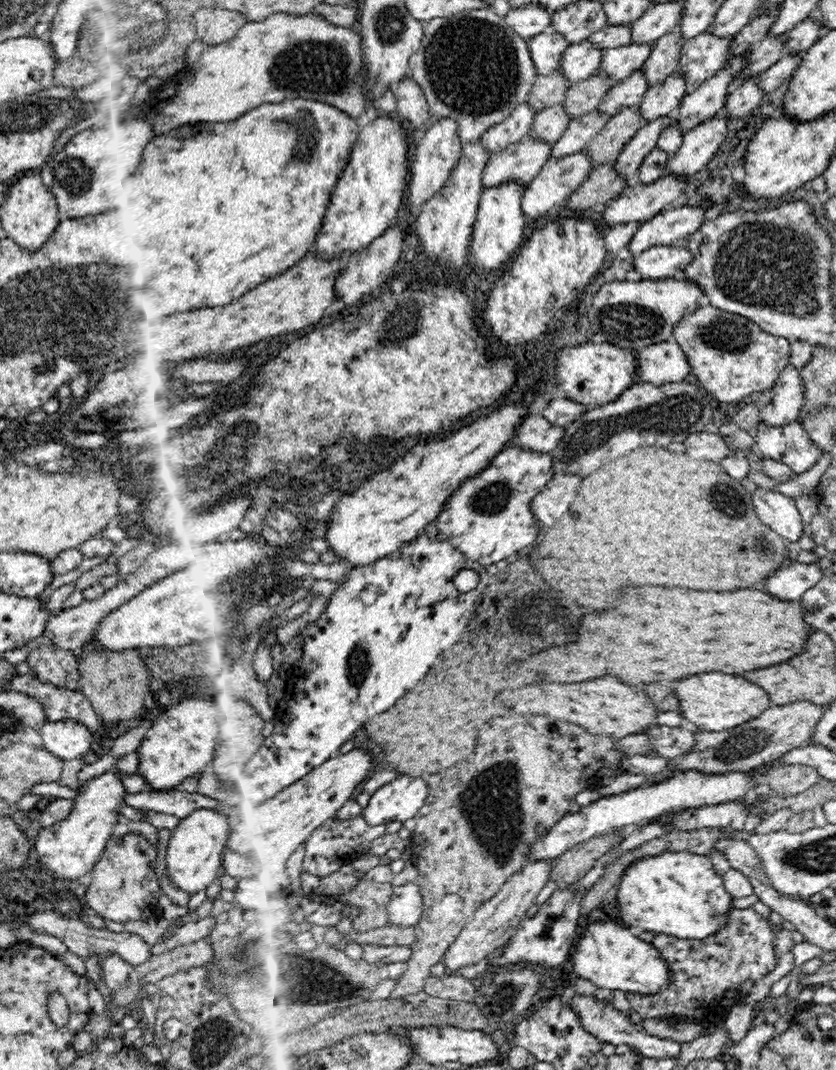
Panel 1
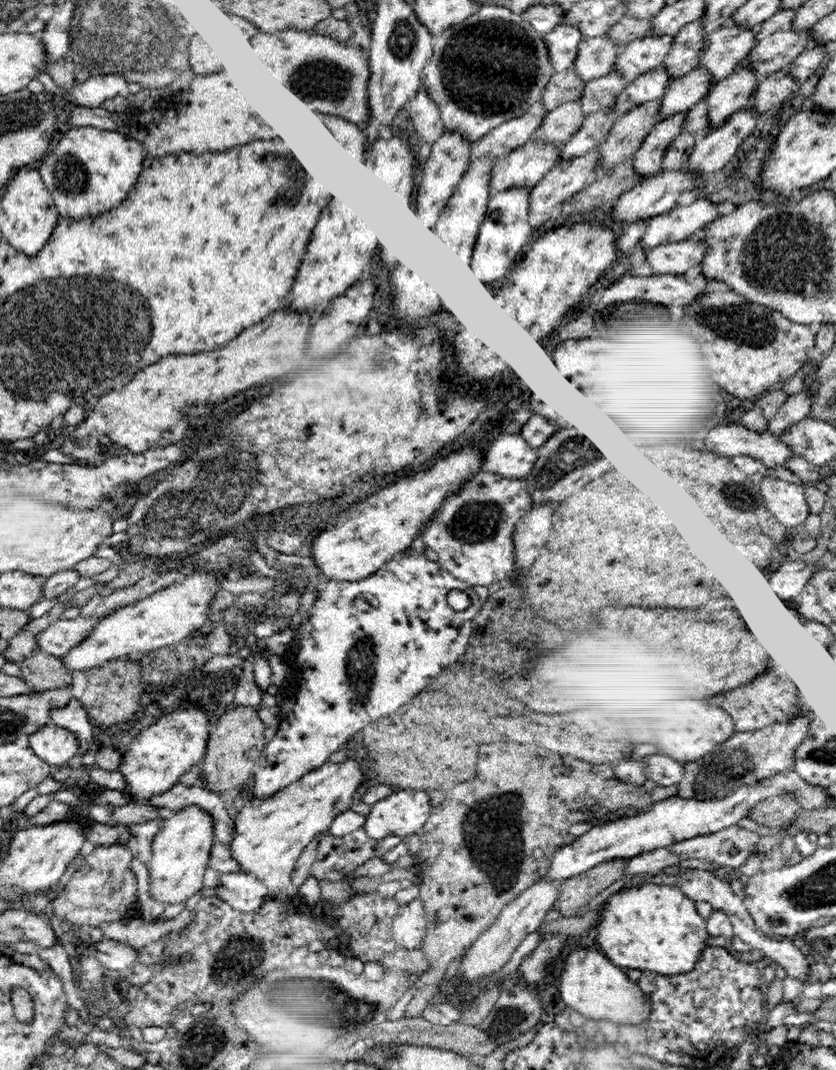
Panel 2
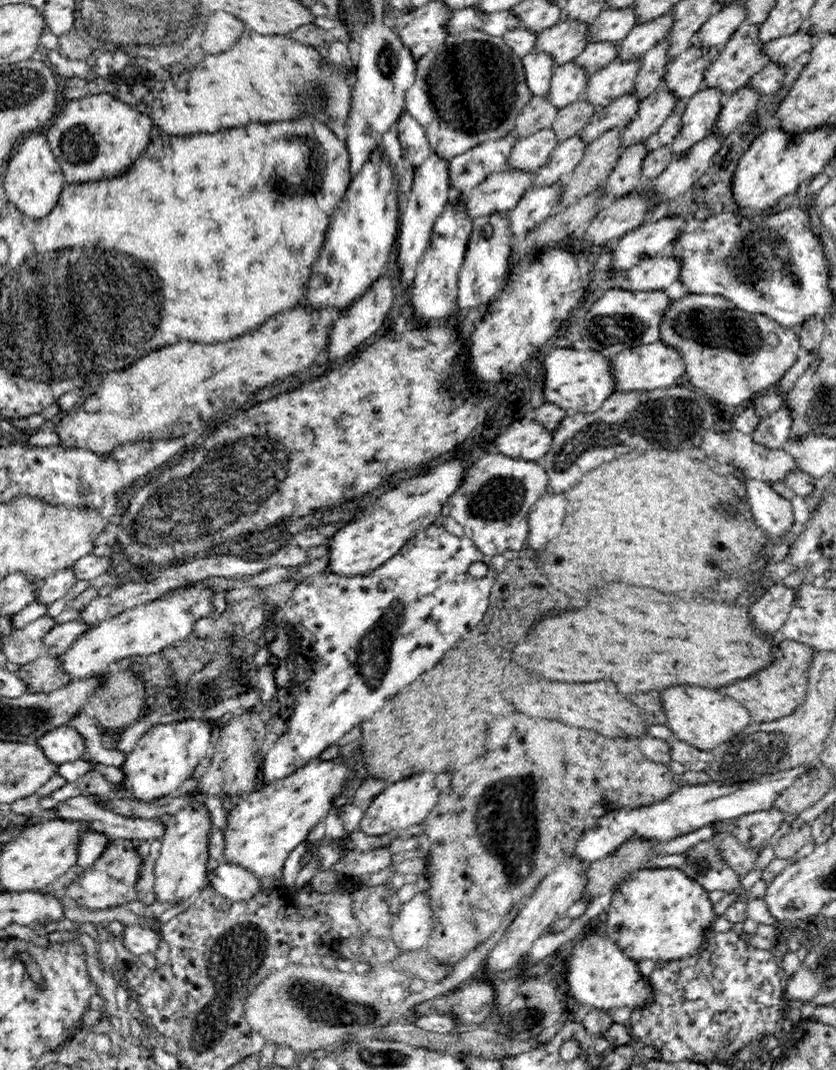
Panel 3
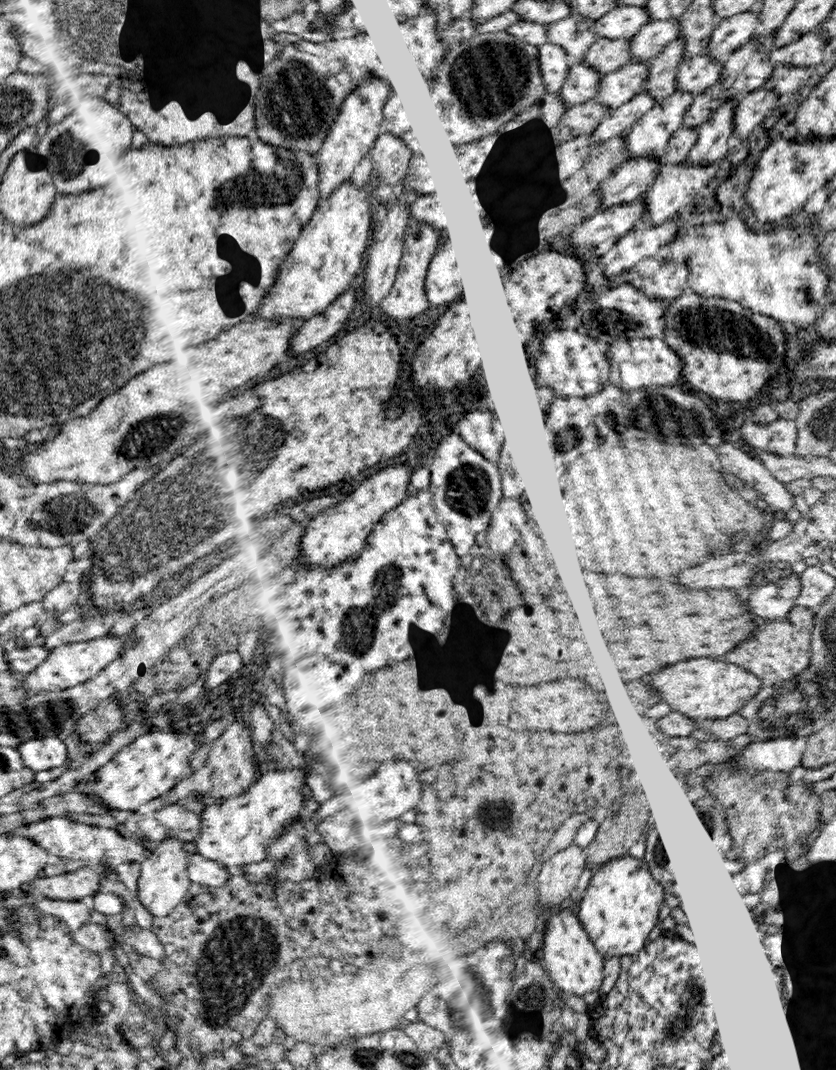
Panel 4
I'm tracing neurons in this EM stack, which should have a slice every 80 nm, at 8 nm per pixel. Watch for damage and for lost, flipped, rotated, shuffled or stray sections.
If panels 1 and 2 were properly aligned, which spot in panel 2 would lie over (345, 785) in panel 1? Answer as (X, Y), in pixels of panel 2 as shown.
(351, 792)

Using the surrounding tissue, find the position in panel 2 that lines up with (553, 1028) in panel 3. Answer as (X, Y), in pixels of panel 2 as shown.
(537, 1025)

